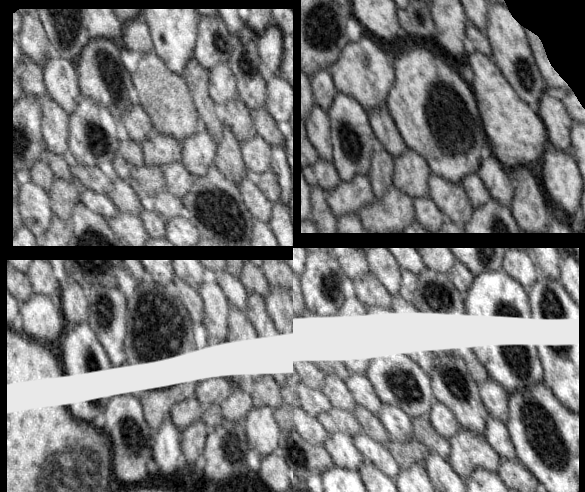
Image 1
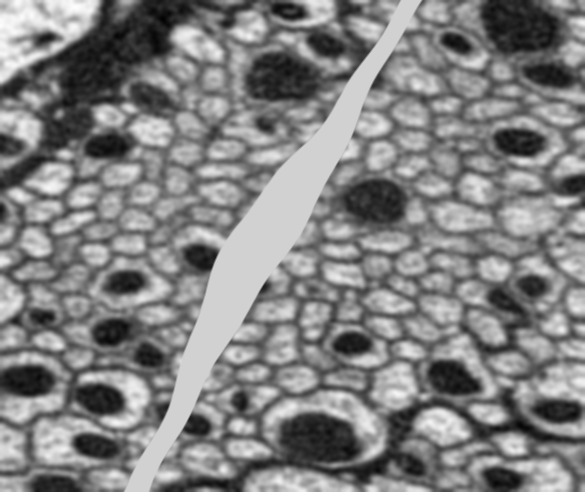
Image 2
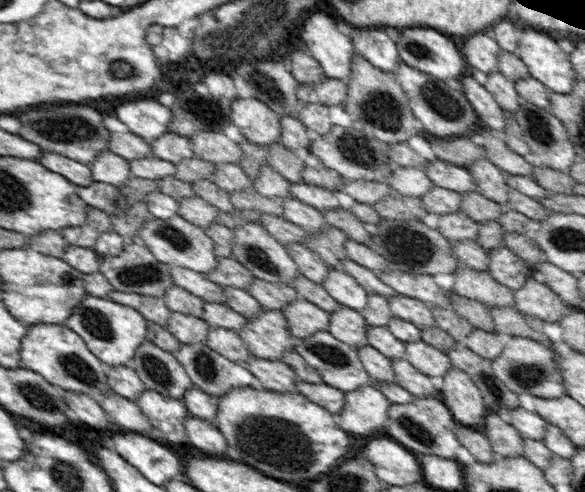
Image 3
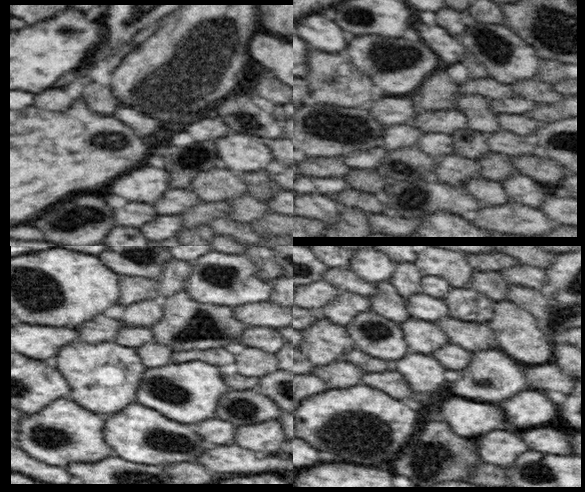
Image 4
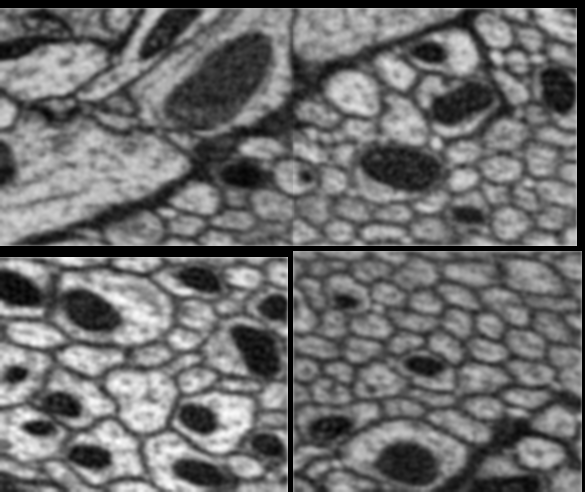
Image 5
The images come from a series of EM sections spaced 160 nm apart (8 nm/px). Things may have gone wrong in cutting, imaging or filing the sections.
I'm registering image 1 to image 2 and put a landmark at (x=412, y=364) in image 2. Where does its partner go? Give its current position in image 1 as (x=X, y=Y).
(x=326, y=50)

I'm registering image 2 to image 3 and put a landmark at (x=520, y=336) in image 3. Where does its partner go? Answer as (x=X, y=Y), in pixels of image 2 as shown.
(x=546, y=253)

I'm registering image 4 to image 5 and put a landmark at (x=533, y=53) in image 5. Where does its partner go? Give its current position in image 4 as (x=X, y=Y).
(x=480, y=19)

